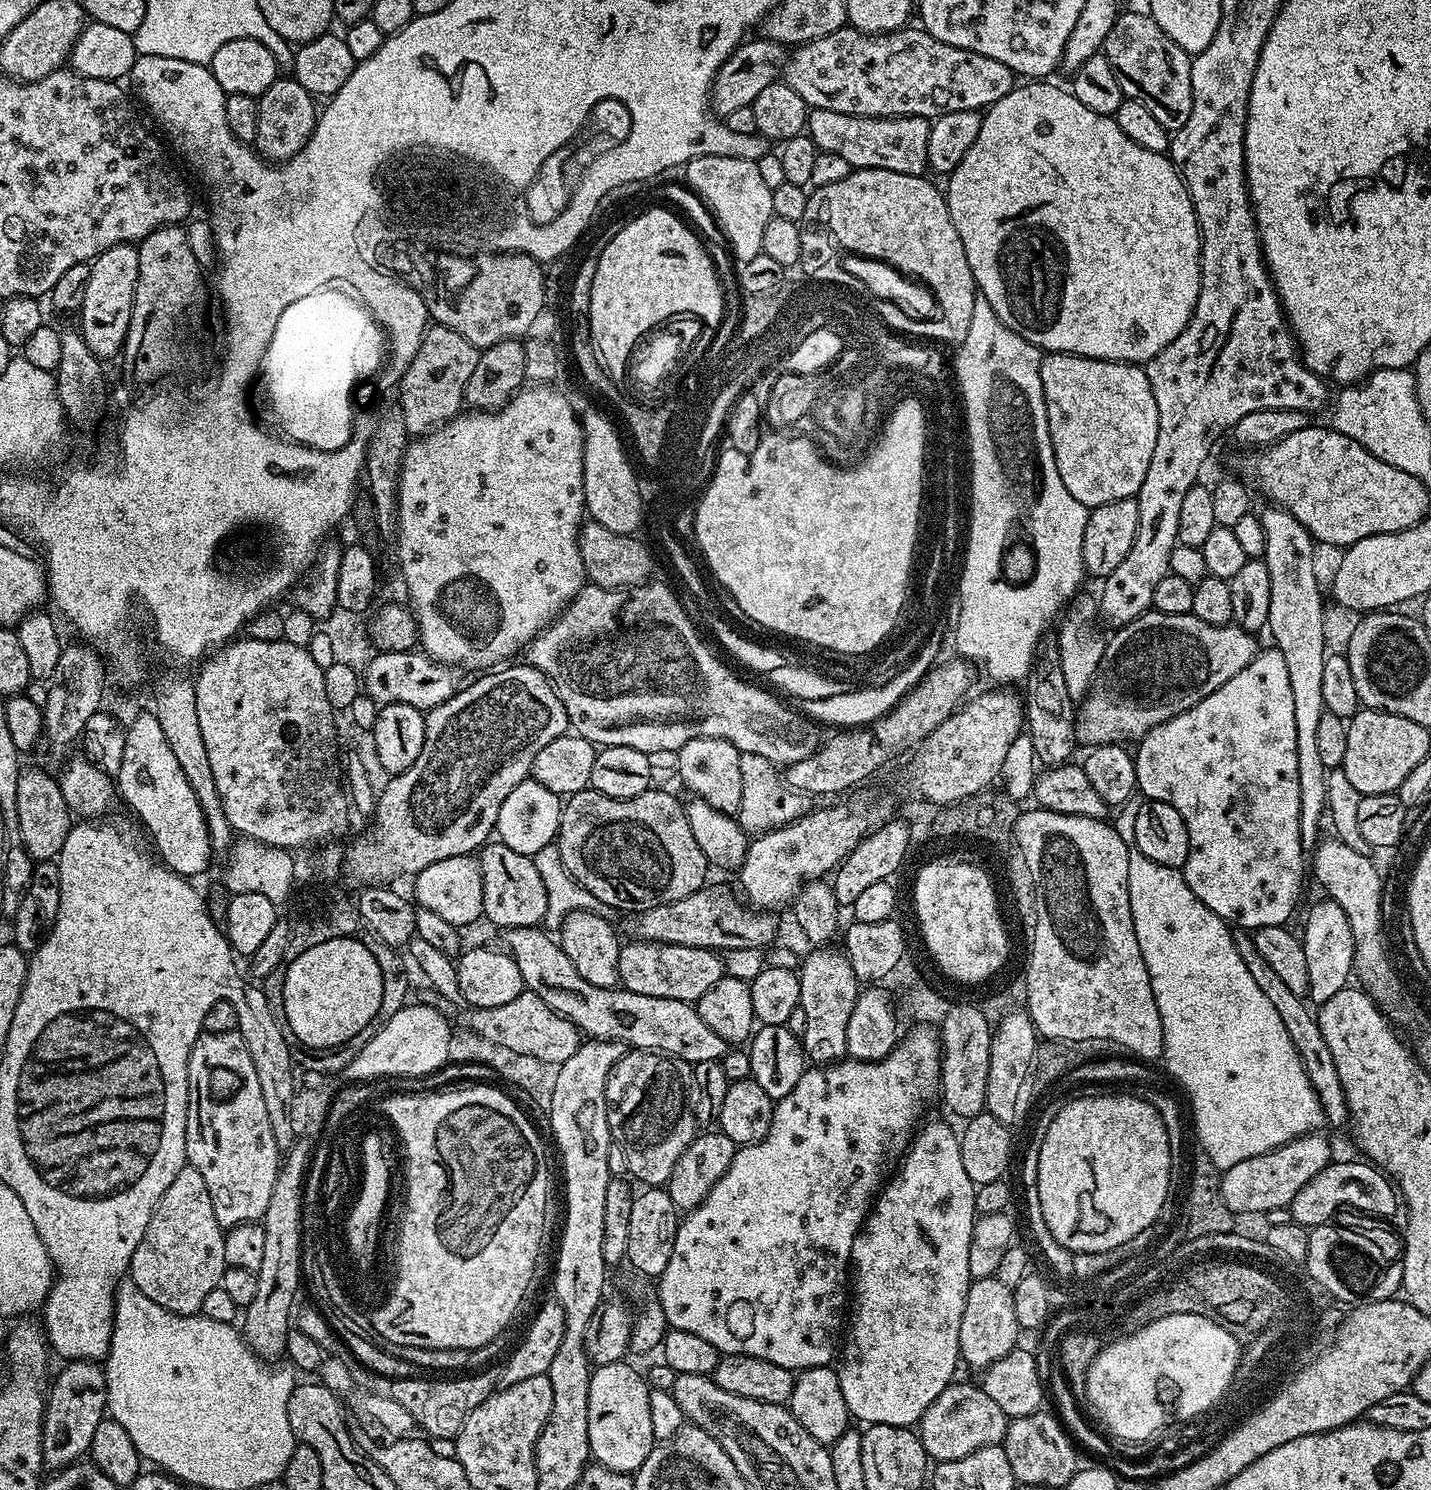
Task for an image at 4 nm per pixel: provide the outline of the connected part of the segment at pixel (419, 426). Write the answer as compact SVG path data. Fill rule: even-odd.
M441 324L429 327L422 338L422 346L418 346L418 354L414 354L414 362L410 362L410 370L406 370L400 379L398 389L398 414L406 422L409 437L427 436L433 428L439 428L460 415L465 407L466 382L470 382L470 374L474 374L479 357L480 352L466 342L462 334Z

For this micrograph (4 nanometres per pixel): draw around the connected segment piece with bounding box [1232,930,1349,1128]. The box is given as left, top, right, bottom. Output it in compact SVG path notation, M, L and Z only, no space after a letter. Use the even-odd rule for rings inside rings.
M1233 931L1232 937L1242 962L1246 962L1246 970L1250 970L1250 974L1254 978L1254 983L1262 989L1262 994L1266 994L1266 999L1282 1017L1282 1022L1286 1025L1286 1034L1290 1034L1296 1047L1296 1053L1300 1056L1302 1066L1306 1070L1306 1078L1310 1078L1310 1086L1314 1086L1314 1094L1318 1094L1318 1102L1324 1111L1325 1121L1329 1125L1332 1123L1336 1128L1342 1127L1343 1124L1345 1127L1349 1123L1346 1090L1342 1090L1342 1078L1338 1078L1338 1066L1334 1066L1334 1057L1330 1054L1330 1046L1326 1046L1326 1038L1322 1038L1319 1019L1314 1012L1311 1012L1313 1009L1306 1003L1305 997L1291 992L1283 984L1282 978L1278 978L1278 974L1274 974L1274 970L1270 970L1266 960L1258 954L1258 948L1254 946L1252 936L1247 931Z

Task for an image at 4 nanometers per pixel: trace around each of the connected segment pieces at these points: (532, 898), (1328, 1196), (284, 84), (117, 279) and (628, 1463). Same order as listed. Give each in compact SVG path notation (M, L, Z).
M489 842L479 849L478 863L482 874L484 916L501 930L534 928L543 921L547 908L548 884L540 873L541 865L533 857L517 854L510 846Z
M1344 1160L1341 1164L1333 1162L1310 1178L1310 1182L1306 1182L1306 1186L1302 1186L1302 1190L1298 1190L1292 1199L1290 1207L1293 1221L1311 1230L1329 1223L1339 1208L1357 1208L1372 1216L1394 1215L1396 1204L1398 1208L1398 1192L1393 1181L1371 1163L1363 1163L1359 1164L1356 1160Z
M294 78L276 79L257 99L258 130L254 147L263 159L269 162L283 162L298 154L306 146L316 125L318 115L317 101Z
M135 243L110 246L91 261L90 278L86 278L86 294L78 313L78 327L84 335L86 346L94 350L101 362L111 356L119 357L128 337L130 314L134 306L134 286L138 282L139 247Z
M619 1360L610 1366L592 1368L590 1406L588 1407L588 1451L591 1459L606 1470L635 1474L646 1462L657 1443L650 1422L648 1381L628 1362Z

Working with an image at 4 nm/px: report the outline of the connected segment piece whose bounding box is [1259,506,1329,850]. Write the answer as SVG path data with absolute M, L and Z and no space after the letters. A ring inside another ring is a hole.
M1268 506L1265 512L1259 513L1260 521L1262 522L1262 530L1266 532L1266 550L1262 559L1266 562L1268 573L1270 574L1270 614L1268 615L1268 623L1266 632L1272 635L1271 643L1282 654L1282 658L1286 658L1286 670L1290 677L1290 690L1294 693L1294 726L1298 729L1298 802L1300 803L1300 817L1298 818L1298 826L1300 827L1300 841L1306 850L1315 849L1318 841L1321 839L1320 823L1325 823L1326 813L1329 811L1328 806L1328 778L1326 770L1322 766L1322 757L1318 751L1318 718L1322 718L1326 711L1322 702L1322 662L1326 655L1324 649L1324 602L1320 594L1320 580L1316 577L1316 548L1318 549L1317 541L1312 539L1312 535L1306 530L1306 526L1302 526L1302 522L1298 522L1298 518L1294 518L1284 508Z

